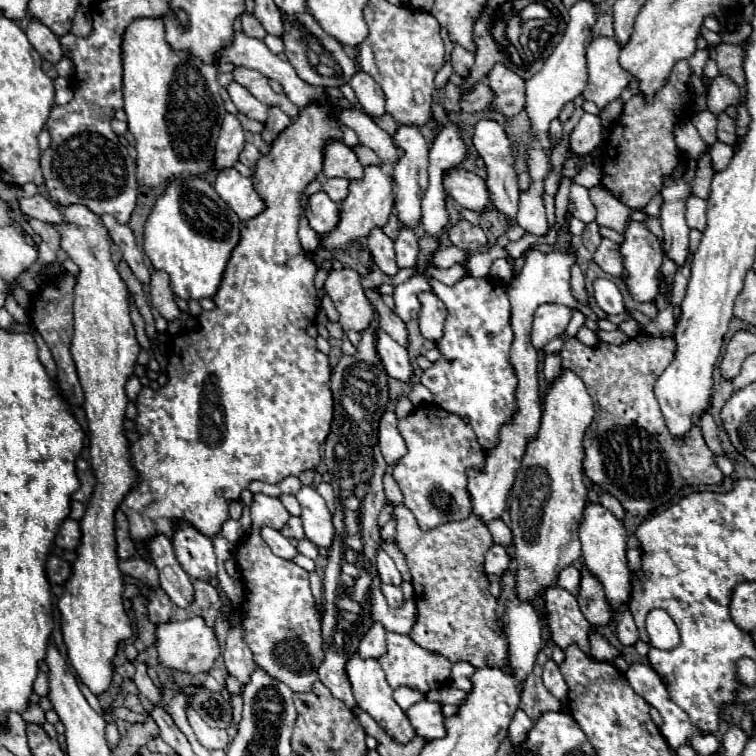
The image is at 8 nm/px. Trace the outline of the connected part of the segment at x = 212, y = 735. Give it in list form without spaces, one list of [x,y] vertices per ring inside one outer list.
[[[186,707],[186,711],[188,711],[188,721],[190,721],[198,741],[208,751],[212,751],[212,749],[226,749],[228,747],[228,735],[226,735],[224,729],[208,727],[208,723],[204,723],[204,719],[200,719],[200,715],[194,709],[190,709],[190,707]]]

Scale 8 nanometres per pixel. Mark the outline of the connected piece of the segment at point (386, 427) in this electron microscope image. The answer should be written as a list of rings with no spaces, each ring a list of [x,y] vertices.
[[[386,411],[380,419],[380,437],[378,437],[382,455],[388,463],[396,463],[400,457],[406,455],[406,443],[398,431],[398,417],[394,411]]]

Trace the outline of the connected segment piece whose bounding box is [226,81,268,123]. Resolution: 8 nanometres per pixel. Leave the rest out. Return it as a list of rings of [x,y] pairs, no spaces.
[[[234,81],[226,89],[228,89],[230,99],[234,101],[234,105],[238,107],[238,111],[242,115],[246,115],[248,119],[256,119],[260,123],[266,123],[266,119],[268,119],[268,105],[260,103],[250,91],[246,91],[242,85],[238,85]]]

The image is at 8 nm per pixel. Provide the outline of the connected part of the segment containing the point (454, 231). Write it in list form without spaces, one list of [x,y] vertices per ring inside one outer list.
[[[458,221],[448,229],[448,239],[466,251],[482,251],[488,243],[488,237],[480,225],[472,225],[468,221]]]

